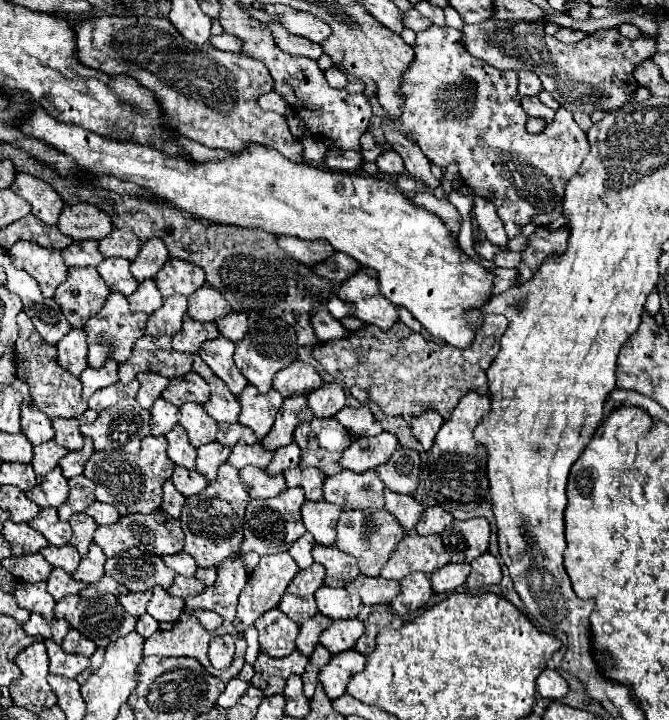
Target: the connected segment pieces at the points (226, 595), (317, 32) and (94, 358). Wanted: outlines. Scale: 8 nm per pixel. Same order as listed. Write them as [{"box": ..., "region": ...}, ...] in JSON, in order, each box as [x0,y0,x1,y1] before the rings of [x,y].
[{"box":[185,555,247,635],"region":[[[231,555],[231,559],[225,559],[223,563],[217,565],[217,581],[211,587],[205,587],[205,591],[197,597],[189,597],[185,599],[187,603],[201,603],[203,609],[213,609],[219,611],[223,615],[223,625],[219,629],[219,633],[231,633],[231,635],[239,635],[239,631],[235,629],[233,621],[235,621],[235,607],[237,607],[237,597],[241,593],[241,587],[245,585],[247,573],[243,569],[241,557],[239,555]]]},{"box":[263,5,331,43],"region":[[[265,5],[263,11],[267,15],[271,15],[273,19],[277,19],[293,35],[305,37],[313,43],[321,43],[323,39],[327,39],[331,35],[331,27],[323,19],[309,15],[305,11],[295,11],[291,7],[283,7],[283,5]]]},{"box":[83,293,147,367],"region":[[[111,293],[103,305],[103,309],[93,315],[87,325],[83,327],[83,331],[87,333],[87,343],[89,343],[89,353],[87,353],[87,363],[89,367],[103,367],[107,359],[115,359],[119,365],[125,363],[131,357],[131,349],[135,345],[135,341],[139,337],[143,337],[145,333],[145,323],[147,323],[147,315],[145,313],[133,313],[129,309],[127,297],[119,295],[119,293]]]}]

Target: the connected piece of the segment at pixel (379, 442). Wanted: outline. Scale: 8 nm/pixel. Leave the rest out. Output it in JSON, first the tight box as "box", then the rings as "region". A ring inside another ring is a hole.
{"box":[341,433,399,473],"region":[[[379,433],[375,437],[357,437],[347,447],[347,451],[343,451],[341,463],[345,469],[363,473],[385,463],[393,455],[397,445],[399,441],[393,433]]]}

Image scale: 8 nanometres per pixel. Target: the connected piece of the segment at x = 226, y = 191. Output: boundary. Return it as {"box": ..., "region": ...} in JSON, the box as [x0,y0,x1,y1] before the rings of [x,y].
{"box":[17,103,491,349],"region":[[[31,103],[31,115],[25,115],[17,125],[23,135],[35,137],[53,147],[55,151],[73,157],[81,171],[87,171],[89,175],[115,175],[121,181],[131,181],[147,189],[153,197],[171,203],[183,213],[189,213],[197,221],[235,225],[243,229],[261,229],[273,235],[291,235],[305,241],[325,239],[335,251],[347,253],[363,267],[375,269],[379,291],[385,295],[385,299],[389,299],[393,305],[405,307],[433,337],[459,349],[465,349],[475,337],[475,329],[481,321],[481,313],[477,311],[477,307],[487,303],[491,295],[491,273],[487,273],[485,267],[481,267],[475,259],[457,249],[453,237],[435,213],[415,205],[393,183],[381,177],[339,173],[309,163],[291,163],[289,159],[283,159],[279,151],[257,143],[251,143],[241,153],[233,153],[231,157],[221,161],[191,163],[189,159],[179,155],[165,155],[151,145],[119,141],[97,135],[77,125],[65,125],[53,119],[43,107],[35,103]]]}

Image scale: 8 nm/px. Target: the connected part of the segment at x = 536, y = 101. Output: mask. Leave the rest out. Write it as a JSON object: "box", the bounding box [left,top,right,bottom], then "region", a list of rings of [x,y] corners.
{"box":[521,97,555,125],"region":[[[523,97],[521,99],[521,105],[523,105],[525,113],[531,115],[531,117],[549,117],[547,119],[547,125],[551,123],[551,119],[555,115],[555,111],[551,107],[547,107],[547,105],[543,105],[539,97]]]}

